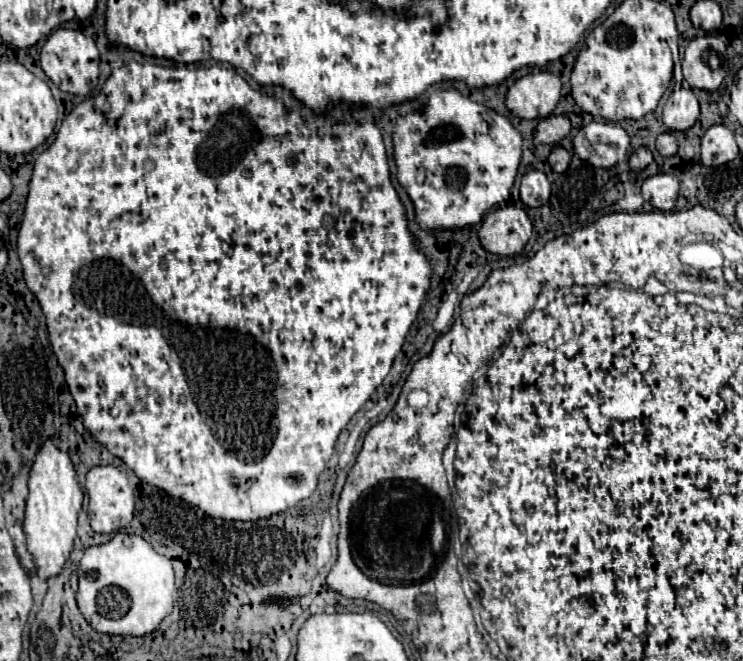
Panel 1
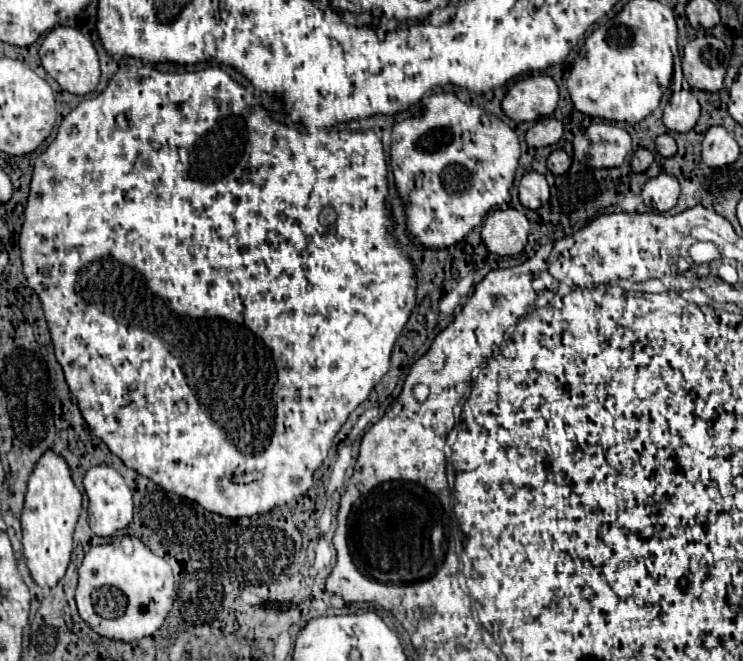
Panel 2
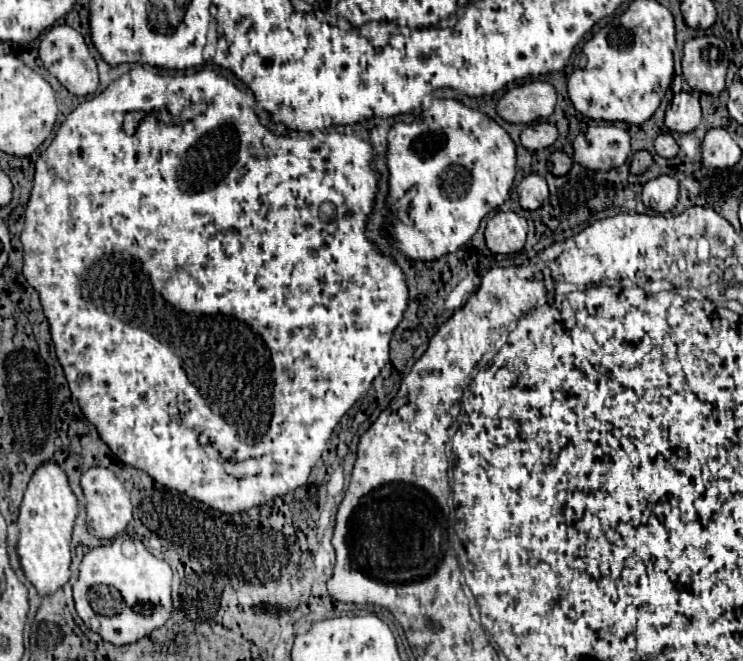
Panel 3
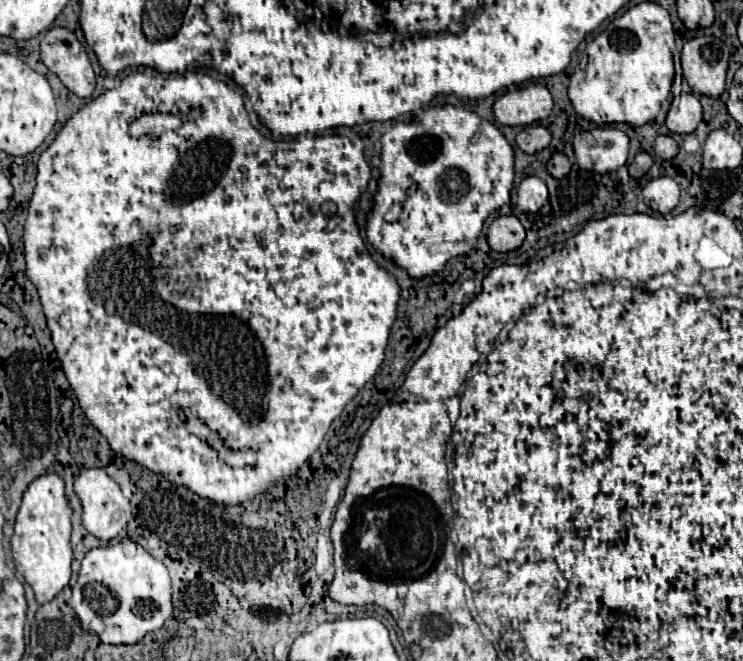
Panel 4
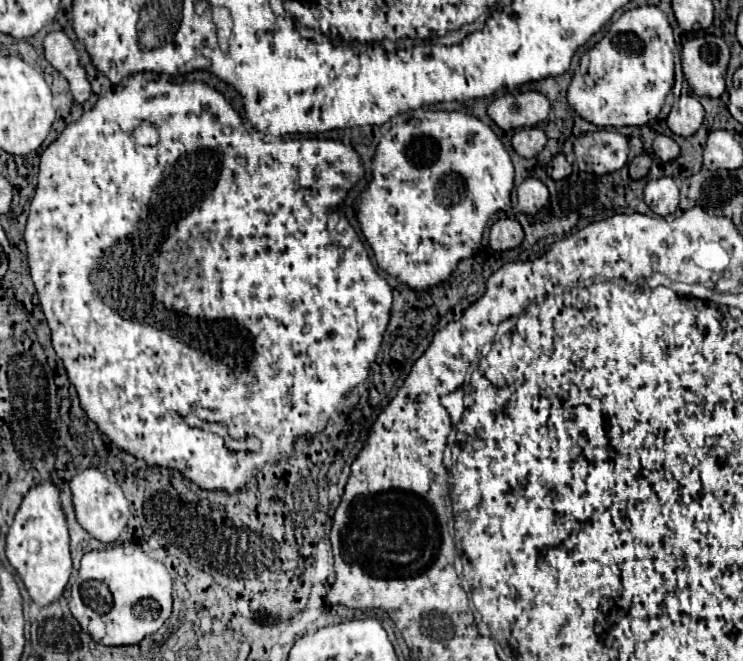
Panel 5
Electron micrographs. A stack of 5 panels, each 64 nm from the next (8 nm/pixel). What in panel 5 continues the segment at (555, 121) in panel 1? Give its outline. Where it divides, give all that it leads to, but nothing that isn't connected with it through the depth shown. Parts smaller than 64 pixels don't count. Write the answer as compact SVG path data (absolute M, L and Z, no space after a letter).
M520 128L512 136L512 148L522 158L534 158L546 144L546 134L540 128Z

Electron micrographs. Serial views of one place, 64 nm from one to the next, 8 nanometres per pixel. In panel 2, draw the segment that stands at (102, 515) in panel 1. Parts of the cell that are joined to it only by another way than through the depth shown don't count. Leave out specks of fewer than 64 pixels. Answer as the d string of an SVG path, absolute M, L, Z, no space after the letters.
M94 466L86 472L82 484L88 496L88 522L96 536L114 536L118 530L126 528L132 522L132 492L114 468Z

